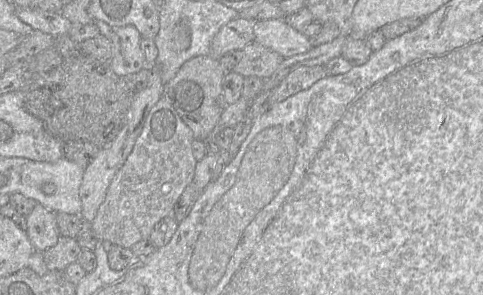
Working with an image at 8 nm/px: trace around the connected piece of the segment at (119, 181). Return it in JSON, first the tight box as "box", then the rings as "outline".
{"box":[90,97,197,248],"outline":[[[161,97],[161,99],[156,103],[156,105],[151,109],[150,113],[147,116],[144,127],[136,139],[134,147],[124,162],[123,166],[119,169],[119,171],[114,176],[110,186],[108,188],[105,200],[100,205],[96,217],[90,224],[90,228],[93,231],[94,235],[99,241],[108,240],[113,245],[118,245],[124,248],[131,248],[137,242],[149,239],[150,234],[154,228],[154,226],[162,220],[164,217],[172,215],[175,204],[183,193],[184,189],[193,182],[195,168],[197,164],[197,160],[194,158],[192,151],[192,143],[194,141],[194,136],[192,130],[184,123],[181,119],[175,108],[172,106],[170,101],[166,97]]]}

